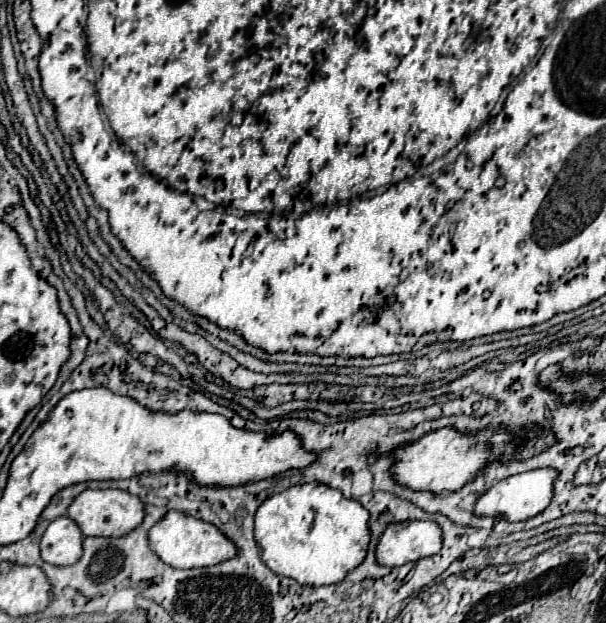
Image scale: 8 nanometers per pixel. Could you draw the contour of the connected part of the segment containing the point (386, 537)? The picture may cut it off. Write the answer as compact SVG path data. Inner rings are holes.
M395 522L385 528L375 548L383 566L403 566L441 550L441 528L435 522Z

